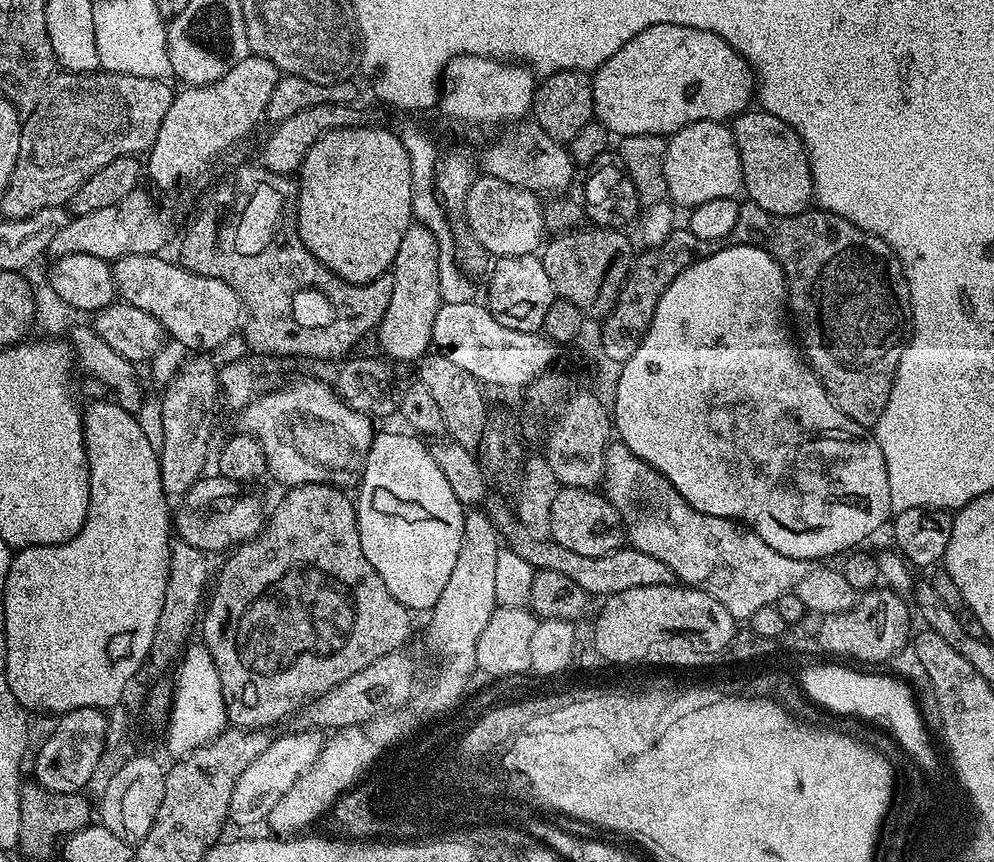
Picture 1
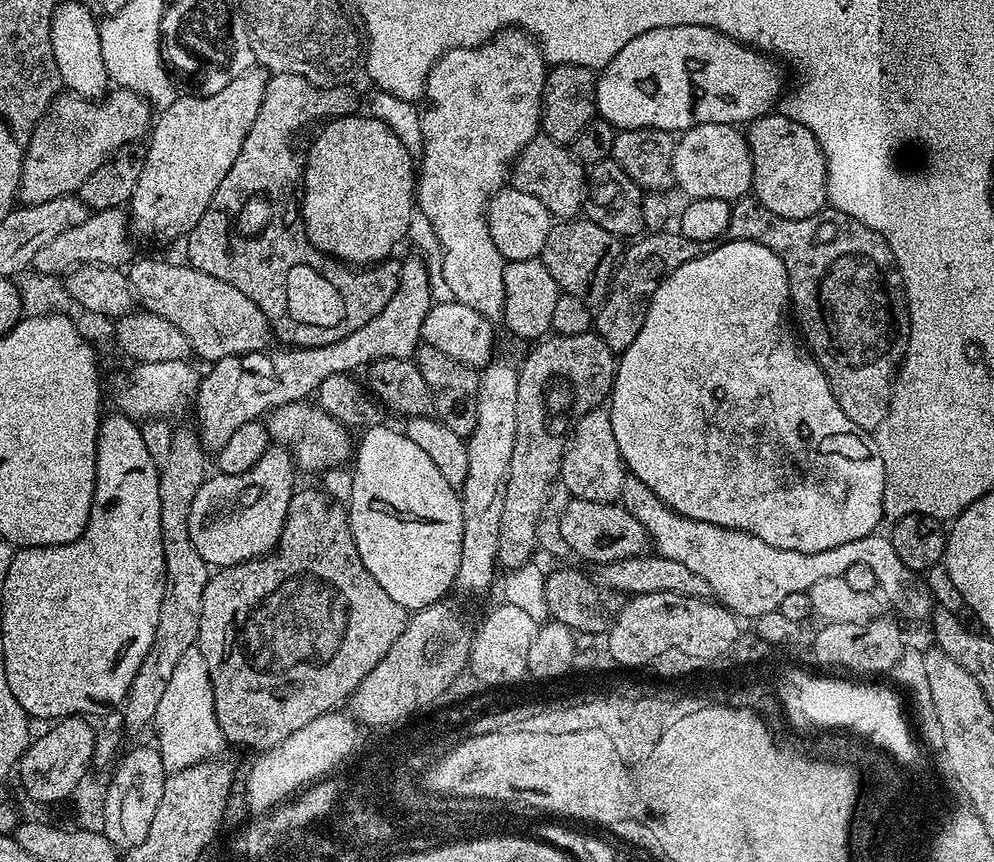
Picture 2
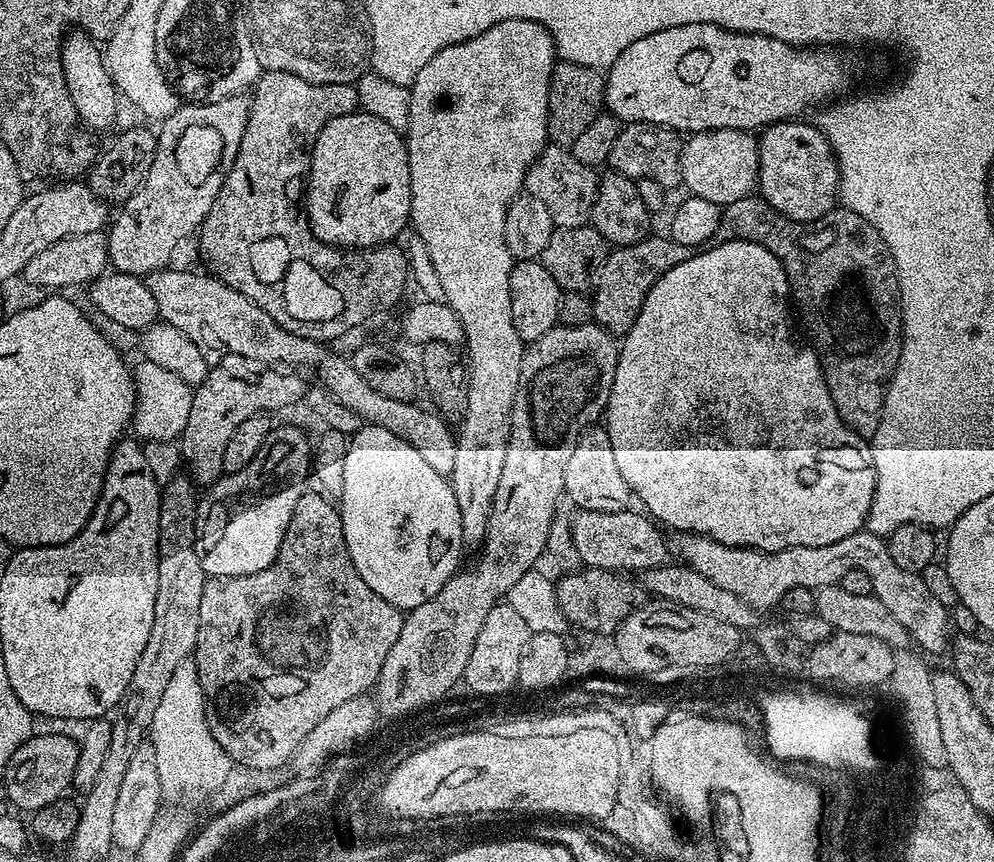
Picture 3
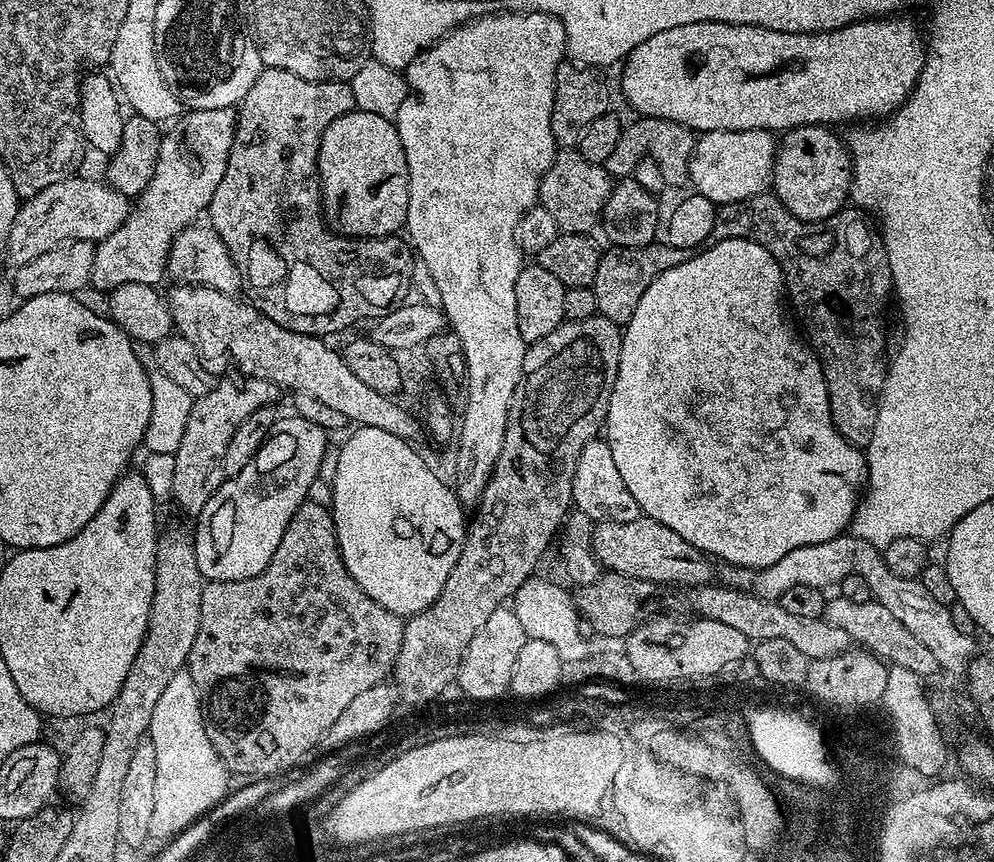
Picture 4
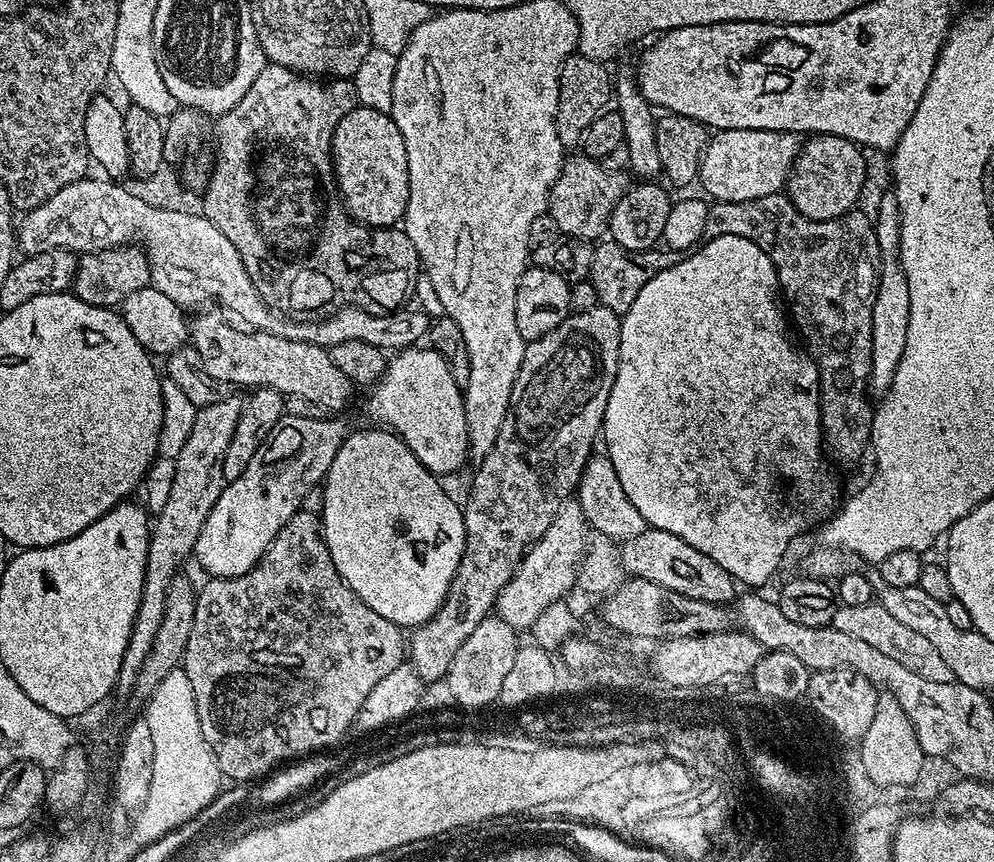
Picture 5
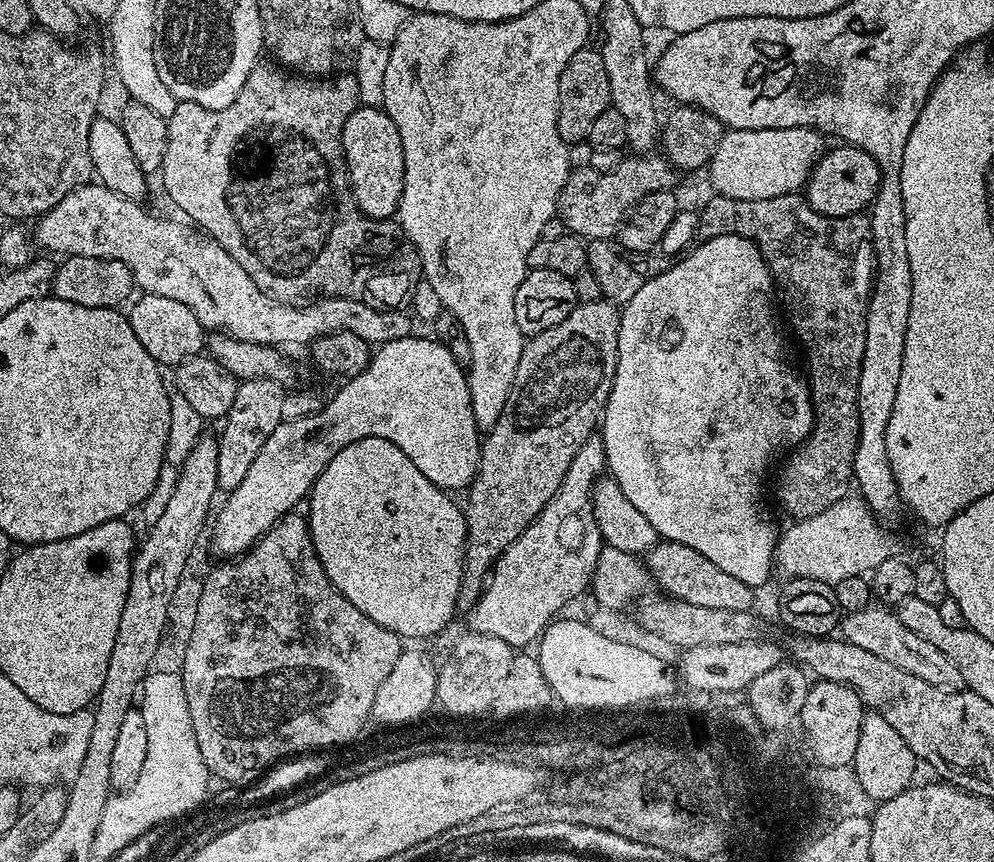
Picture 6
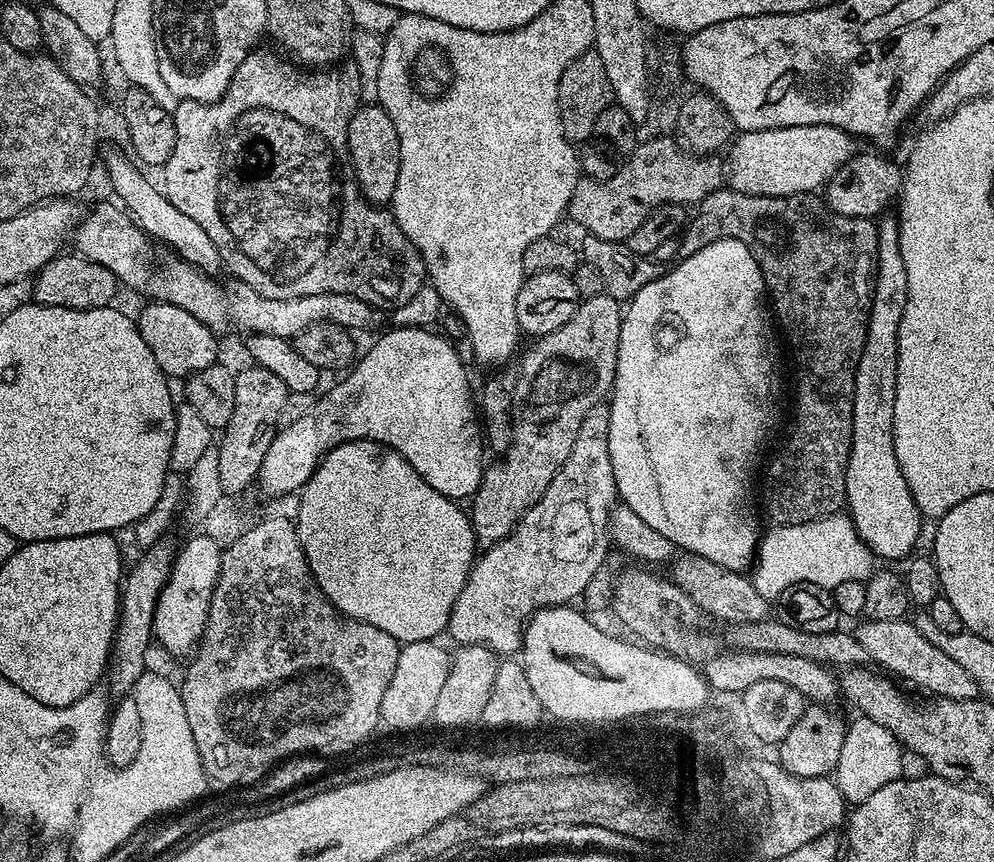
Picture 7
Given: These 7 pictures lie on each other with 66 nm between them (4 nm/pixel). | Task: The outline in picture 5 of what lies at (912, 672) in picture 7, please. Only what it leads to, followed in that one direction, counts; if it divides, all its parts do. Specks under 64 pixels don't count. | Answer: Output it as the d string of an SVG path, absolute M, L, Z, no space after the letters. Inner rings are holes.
M879 602L864 606L840 604L835 609L830 624L831 627L843 630L845 634L859 638L861 642L866 642L869 646L874 646L874 650L879 650L881 654L896 659L900 665L906 666L906 670L914 670L914 674L922 674L922 678L930 682L953 683L954 677L950 666L946 666L946 661L938 654L938 650L934 650L933 644L923 634L918 634L902 622L896 621L894 614L887 612Z

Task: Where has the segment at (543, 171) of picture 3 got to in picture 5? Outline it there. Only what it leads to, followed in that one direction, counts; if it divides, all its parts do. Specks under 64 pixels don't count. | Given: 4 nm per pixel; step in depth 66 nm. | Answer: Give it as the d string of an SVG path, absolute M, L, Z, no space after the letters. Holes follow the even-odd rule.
M572 154L565 159L554 186L548 192L547 213L558 222L558 230L565 237L585 242L596 242L607 233L610 214L614 210L614 206L618 206L618 198L622 198L622 194L628 187L630 187L630 176L627 171L611 172L604 168L601 161L592 160L583 154Z

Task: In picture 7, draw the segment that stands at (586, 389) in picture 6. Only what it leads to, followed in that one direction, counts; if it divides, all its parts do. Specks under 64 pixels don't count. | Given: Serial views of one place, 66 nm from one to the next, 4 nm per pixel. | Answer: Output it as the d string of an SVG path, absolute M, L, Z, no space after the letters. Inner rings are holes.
M607 294L581 300L574 318L566 326L558 326L550 334L533 339L528 353L520 362L520 373L516 376L516 389L511 389L512 398L512 438L503 449L497 464L489 463L476 495L471 497L470 519L476 535L477 545L487 550L506 538L515 530L516 524L528 510L546 493L562 464L574 449L575 438L582 427L583 419L611 393L616 380L618 362L618 342L622 319L621 301Z

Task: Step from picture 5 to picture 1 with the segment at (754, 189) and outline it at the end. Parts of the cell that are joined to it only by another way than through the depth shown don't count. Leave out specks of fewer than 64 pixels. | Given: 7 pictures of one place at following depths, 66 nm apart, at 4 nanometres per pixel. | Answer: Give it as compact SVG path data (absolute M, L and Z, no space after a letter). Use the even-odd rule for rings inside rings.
M718 120L690 122L667 137L667 142L664 177L668 187L667 199L673 205L691 210L714 198L736 198L741 195L744 183L742 166L738 158L738 146L727 123Z

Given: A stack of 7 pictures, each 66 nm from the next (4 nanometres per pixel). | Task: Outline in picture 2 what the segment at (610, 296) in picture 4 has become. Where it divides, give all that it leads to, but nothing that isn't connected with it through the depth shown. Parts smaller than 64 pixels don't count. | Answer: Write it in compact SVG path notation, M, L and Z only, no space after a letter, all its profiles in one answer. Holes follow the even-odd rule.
M656 230L651 234L641 235L633 239L632 244L623 249L622 255L616 265L620 268L620 276L616 277L616 288L612 288L612 300L608 300L608 308L604 308L604 316L594 323L596 335L610 346L614 353L624 352L638 338L638 330L642 330L642 322L646 318L646 310L652 301L654 290L678 266L690 262L694 257L701 255L702 244L684 237L679 230Z

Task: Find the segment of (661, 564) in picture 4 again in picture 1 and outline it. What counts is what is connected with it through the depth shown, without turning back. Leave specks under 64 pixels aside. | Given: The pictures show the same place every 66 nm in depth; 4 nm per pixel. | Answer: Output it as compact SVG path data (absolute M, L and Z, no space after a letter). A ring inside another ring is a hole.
M561 487L550 511L550 539L577 554L601 556L625 547L626 529L618 510L614 510L614 506L599 491Z

